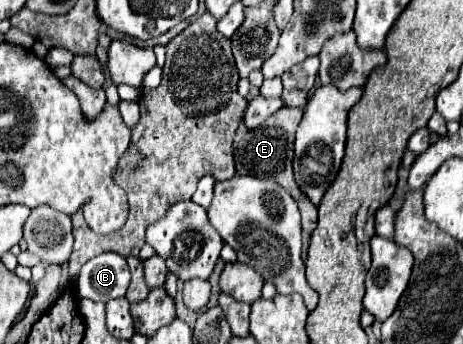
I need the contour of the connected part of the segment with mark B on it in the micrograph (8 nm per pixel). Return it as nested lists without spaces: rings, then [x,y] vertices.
[[[103,252],[91,258],[91,262],[81,268],[77,278],[77,290],[81,298],[109,302],[111,298],[125,296],[129,282],[131,272],[127,266],[127,258],[117,252]]]

